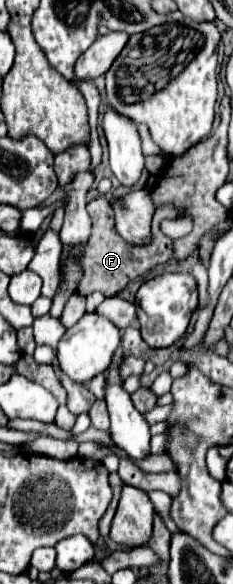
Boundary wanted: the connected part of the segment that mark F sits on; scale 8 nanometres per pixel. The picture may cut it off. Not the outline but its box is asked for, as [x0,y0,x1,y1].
[77,199,175,297]

